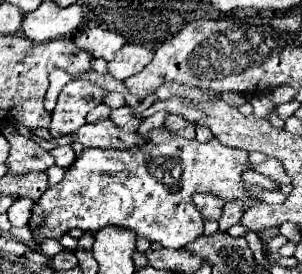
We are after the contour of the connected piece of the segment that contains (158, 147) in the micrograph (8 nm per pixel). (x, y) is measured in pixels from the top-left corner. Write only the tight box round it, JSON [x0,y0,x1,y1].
[30,127,254,249]

